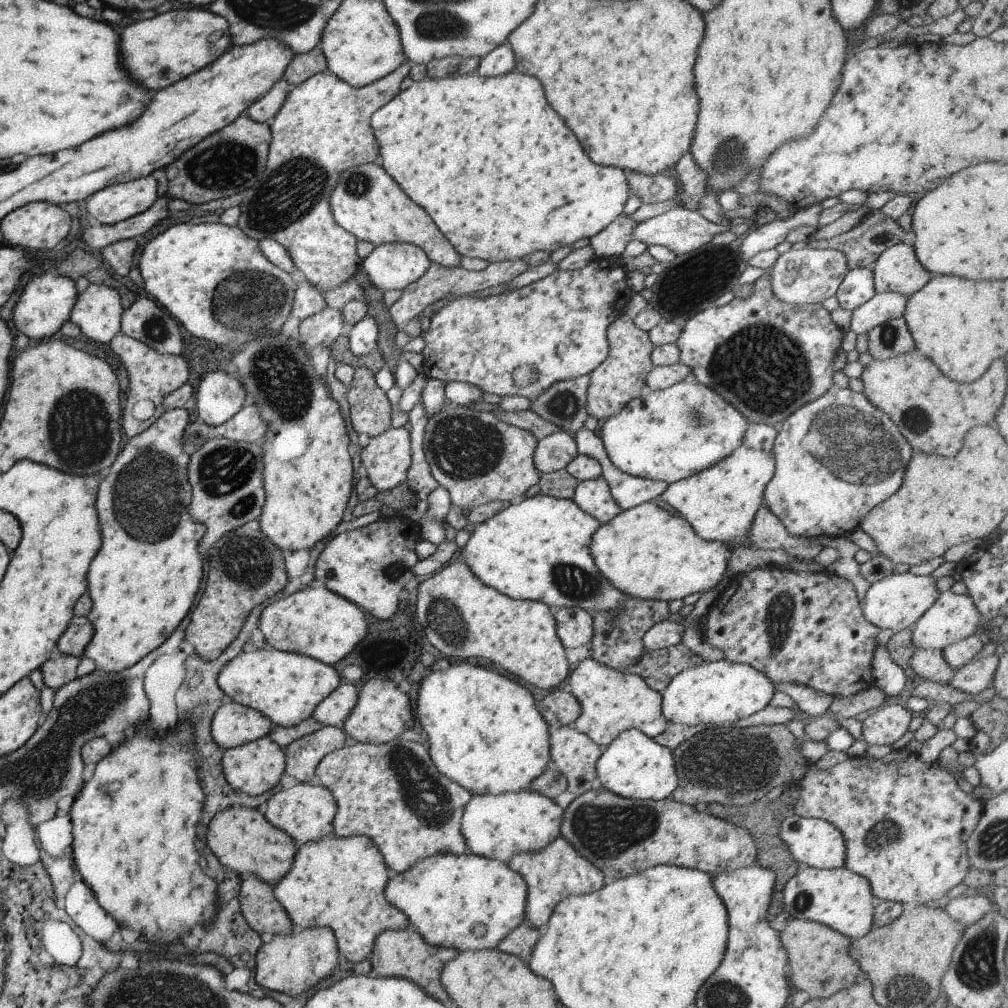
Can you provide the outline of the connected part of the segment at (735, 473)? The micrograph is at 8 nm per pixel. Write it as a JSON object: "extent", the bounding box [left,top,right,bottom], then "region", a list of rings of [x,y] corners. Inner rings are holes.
{"extent":[660,423,801,576],"region":[[[748,423],[739,446],[729,456],[709,468],[684,479],[669,483],[660,494],[662,500],[676,510],[695,531],[700,539],[719,541],[732,546],[732,556],[724,576],[735,576],[763,566],[781,566],[801,562],[784,549],[762,551],[751,549],[746,540],[748,528],[757,509],[763,504],[764,486],[771,480],[774,471],[773,443],[777,434],[775,426],[763,423]]]}

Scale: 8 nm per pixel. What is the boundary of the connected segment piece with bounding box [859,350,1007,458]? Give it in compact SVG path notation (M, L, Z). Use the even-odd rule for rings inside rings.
M913 350L895 356L891 360L873 360L865 365L859 378L863 384L862 393L871 401L871 404L891 416L893 424L899 428L899 432L905 436L905 440L911 444L911 448L915 452L941 454L941 456L951 458L959 452L967 430L993 420L997 408L1003 402L1003 394L1005 394L1005 370L1007 370L1005 362L999 358L991 364L991 368L975 384L957 384L957 382L945 378L929 358L925 358L923 354L919 354L919 351Z

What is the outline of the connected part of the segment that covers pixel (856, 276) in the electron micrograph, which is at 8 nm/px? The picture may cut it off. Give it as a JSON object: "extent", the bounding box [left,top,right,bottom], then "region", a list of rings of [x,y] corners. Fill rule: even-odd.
{"extent":[834,266,874,311],"region":[[[865,266],[849,269],[834,297],[838,300],[838,306],[852,311],[865,304],[874,294],[872,270]]]}

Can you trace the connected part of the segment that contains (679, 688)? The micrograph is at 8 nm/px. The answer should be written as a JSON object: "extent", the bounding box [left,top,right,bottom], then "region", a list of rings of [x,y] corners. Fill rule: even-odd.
{"extent":[660,658,773,726],"region":[[[722,658],[683,669],[672,677],[660,694],[662,715],[669,723],[687,726],[727,724],[765,708],[773,693],[772,682],[765,673],[748,664],[732,663]]]}

